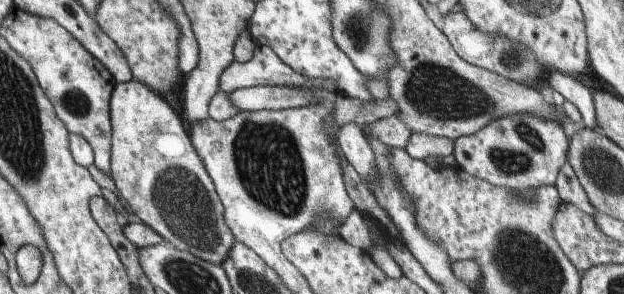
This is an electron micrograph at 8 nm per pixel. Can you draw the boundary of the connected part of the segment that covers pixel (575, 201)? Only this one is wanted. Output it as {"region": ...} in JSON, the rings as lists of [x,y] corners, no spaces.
{"region":[[[565,161],[565,164],[561,166],[553,186],[557,190],[561,203],[573,206],[573,208],[591,216],[595,214],[596,210],[589,204],[583,188],[581,188],[579,181],[575,178],[575,173],[569,166],[569,162]]]}

